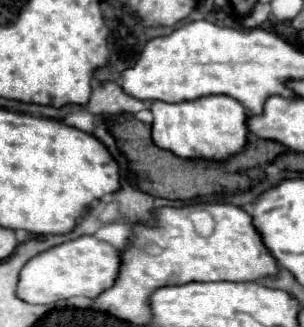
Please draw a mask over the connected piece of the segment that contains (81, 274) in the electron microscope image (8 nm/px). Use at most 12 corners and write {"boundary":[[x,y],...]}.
{"boundary":[[84,235],[30,259],[26,303],[96,299],[114,285],[120,249]]}

